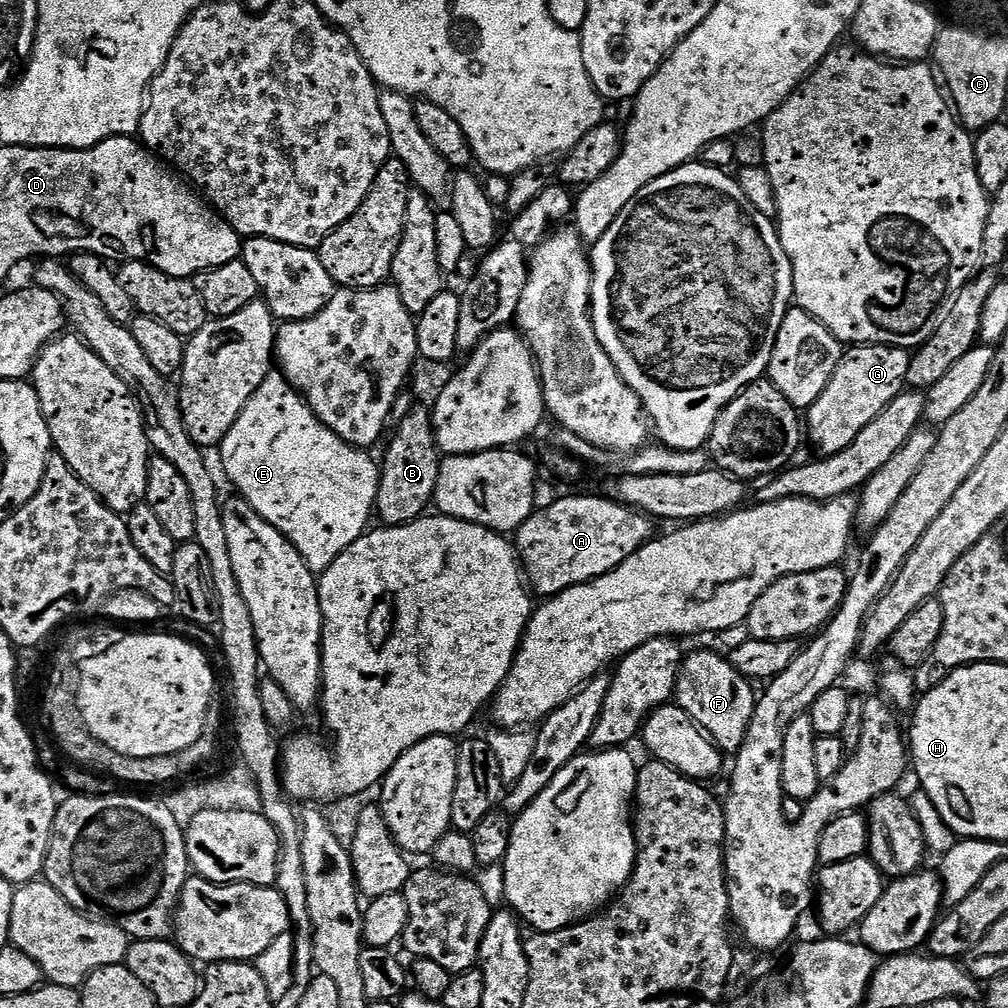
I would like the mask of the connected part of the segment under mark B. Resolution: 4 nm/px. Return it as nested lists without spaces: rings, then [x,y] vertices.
[[[413,406],[410,414],[406,414],[406,418],[398,421],[395,427],[396,433],[393,434],[392,441],[388,444],[388,453],[385,454],[384,460],[382,459],[380,464],[380,485],[378,486],[375,506],[378,516],[384,519],[381,521],[388,526],[408,524],[412,520],[419,520],[429,511],[436,495],[442,459],[440,447],[436,445],[436,431],[432,425],[432,413],[427,407]]]

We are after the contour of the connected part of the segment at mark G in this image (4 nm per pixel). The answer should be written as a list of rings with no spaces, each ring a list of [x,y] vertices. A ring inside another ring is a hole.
[[[861,344],[849,347],[843,353],[826,390],[822,390],[822,394],[818,394],[818,402],[806,410],[806,436],[812,439],[820,456],[833,456],[850,446],[854,438],[858,438],[858,434],[862,434],[862,430],[866,430],[866,426],[870,426],[870,422],[874,422],[874,418],[878,418],[878,414],[882,414],[882,410],[886,410],[886,406],[905,391],[911,361],[909,349],[894,348],[890,344]]]

